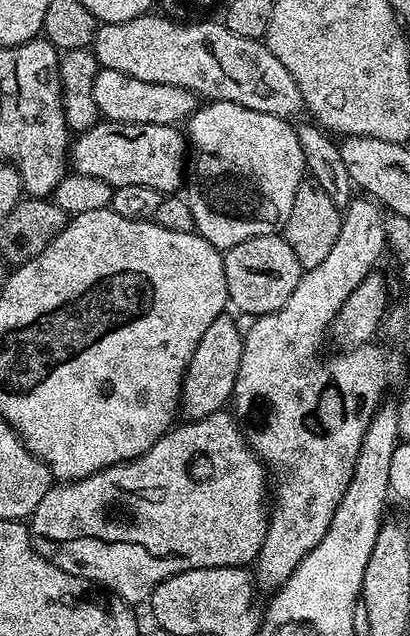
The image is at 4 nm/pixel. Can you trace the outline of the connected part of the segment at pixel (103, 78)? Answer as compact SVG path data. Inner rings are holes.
M101 69L94 79L94 103L98 103L101 118L122 123L158 123L179 126L198 108L196 94L186 91L186 87L170 87L166 83L146 83L118 71Z

